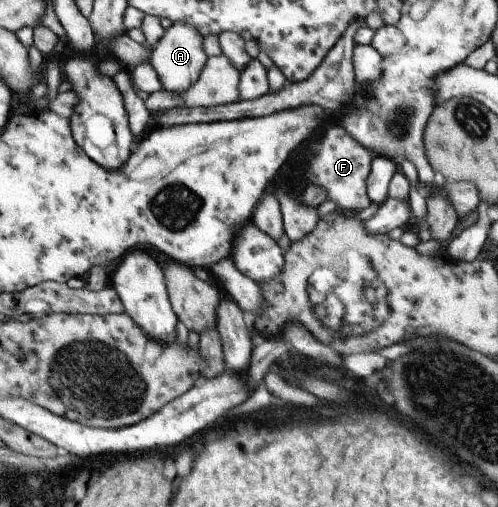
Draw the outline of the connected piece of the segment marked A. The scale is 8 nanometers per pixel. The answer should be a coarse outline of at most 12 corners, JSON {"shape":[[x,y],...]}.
{"shape":[[174,22],[151,60],[164,90],[184,94],[210,58],[192,24]]}

